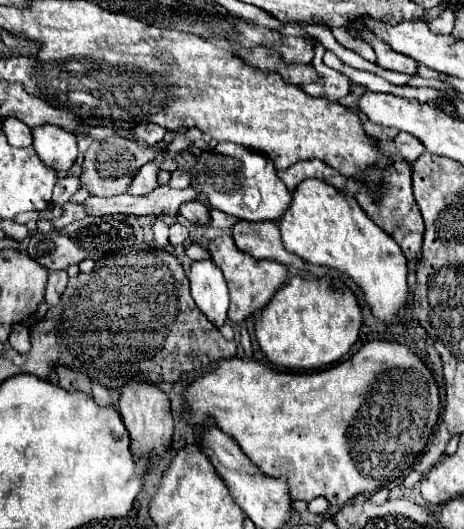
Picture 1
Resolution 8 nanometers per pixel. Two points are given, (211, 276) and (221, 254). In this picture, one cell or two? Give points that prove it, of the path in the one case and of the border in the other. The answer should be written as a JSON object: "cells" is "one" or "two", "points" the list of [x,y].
{"cells":"two","points":[[210,258],[223,272],[223,277],[228,287],[230,297],[228,318]]}

